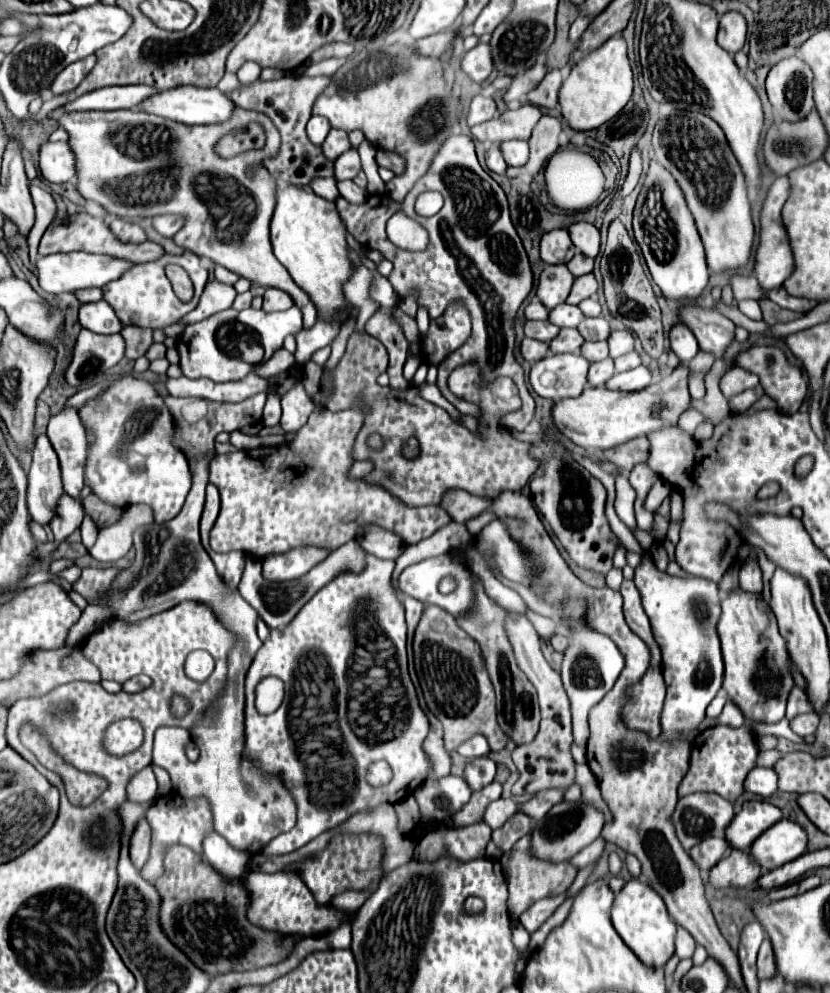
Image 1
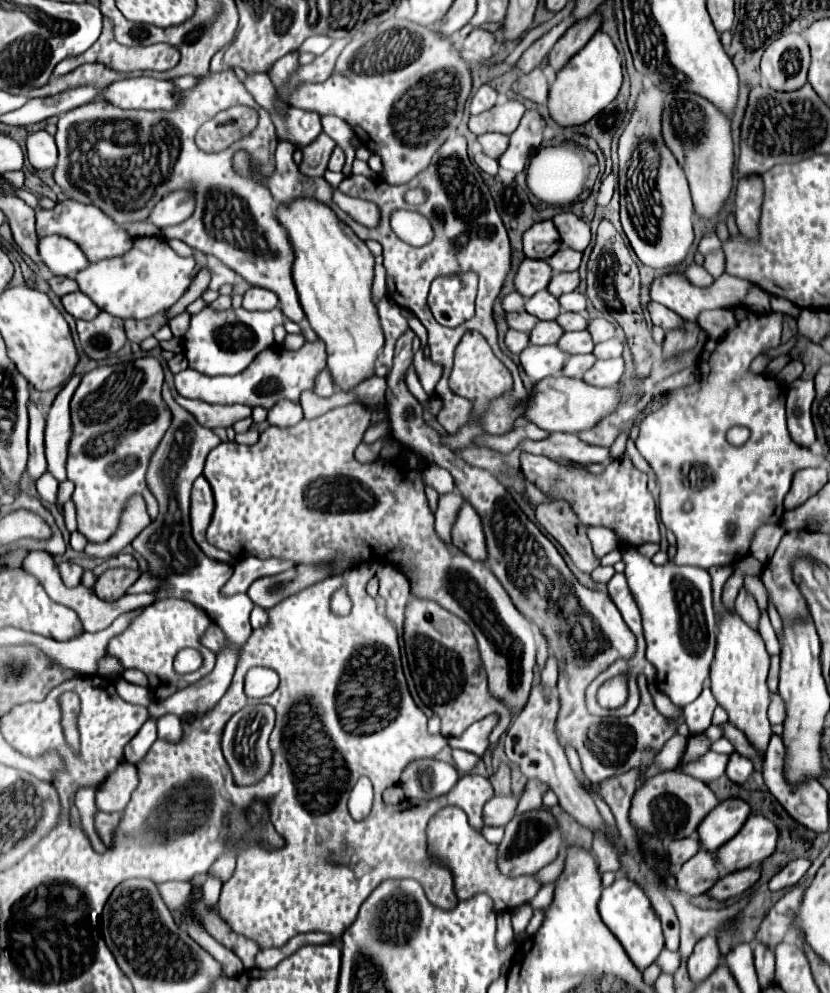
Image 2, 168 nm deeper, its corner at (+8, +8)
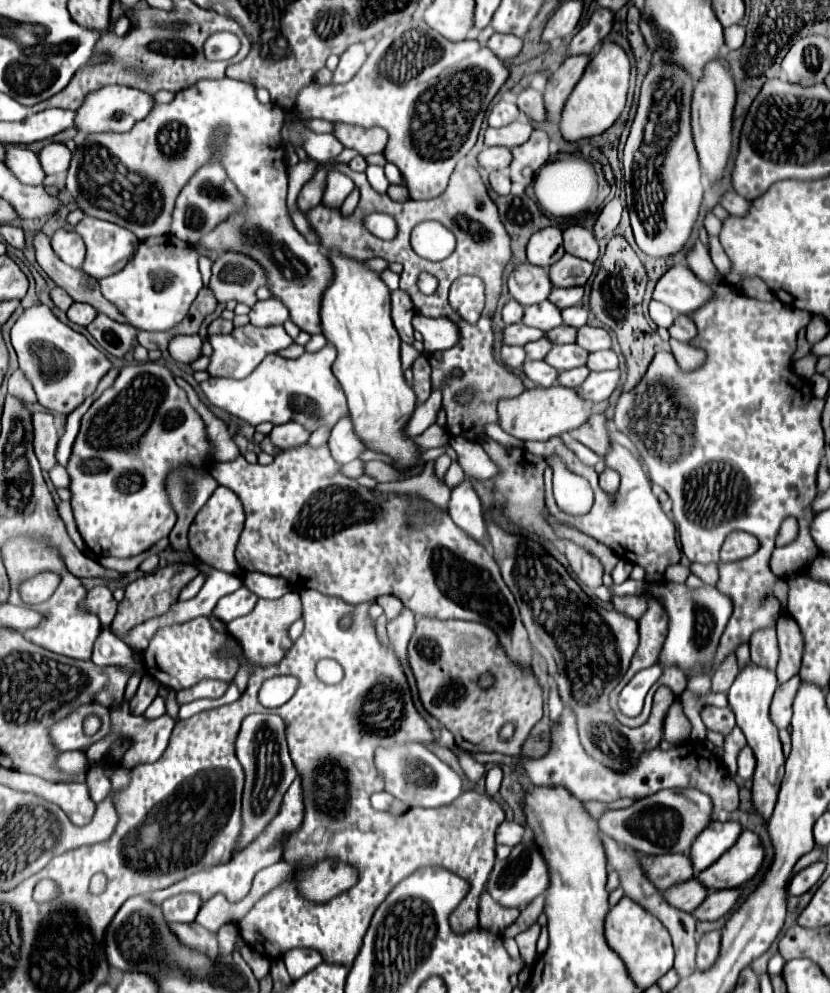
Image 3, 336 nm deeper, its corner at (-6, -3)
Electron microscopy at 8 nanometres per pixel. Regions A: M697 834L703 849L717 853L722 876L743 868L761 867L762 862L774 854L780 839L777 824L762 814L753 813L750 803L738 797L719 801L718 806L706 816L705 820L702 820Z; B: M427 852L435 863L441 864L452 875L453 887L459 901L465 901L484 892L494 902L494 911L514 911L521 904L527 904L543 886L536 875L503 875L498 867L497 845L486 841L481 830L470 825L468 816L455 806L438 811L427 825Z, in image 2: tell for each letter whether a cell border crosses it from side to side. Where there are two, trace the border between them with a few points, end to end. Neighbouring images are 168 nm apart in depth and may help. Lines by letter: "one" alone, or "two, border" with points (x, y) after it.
A: two, border (752, 812), (737, 834), (715, 851)
B: one

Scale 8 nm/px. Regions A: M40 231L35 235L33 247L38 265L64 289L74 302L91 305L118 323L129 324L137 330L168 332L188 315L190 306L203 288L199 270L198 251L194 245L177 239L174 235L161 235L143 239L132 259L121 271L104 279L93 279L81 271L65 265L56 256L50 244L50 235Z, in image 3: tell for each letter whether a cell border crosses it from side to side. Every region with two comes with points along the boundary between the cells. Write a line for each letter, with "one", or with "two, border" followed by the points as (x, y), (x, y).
A: two, border (99, 280), (98, 284), (101, 294), (121, 312), (129, 323)

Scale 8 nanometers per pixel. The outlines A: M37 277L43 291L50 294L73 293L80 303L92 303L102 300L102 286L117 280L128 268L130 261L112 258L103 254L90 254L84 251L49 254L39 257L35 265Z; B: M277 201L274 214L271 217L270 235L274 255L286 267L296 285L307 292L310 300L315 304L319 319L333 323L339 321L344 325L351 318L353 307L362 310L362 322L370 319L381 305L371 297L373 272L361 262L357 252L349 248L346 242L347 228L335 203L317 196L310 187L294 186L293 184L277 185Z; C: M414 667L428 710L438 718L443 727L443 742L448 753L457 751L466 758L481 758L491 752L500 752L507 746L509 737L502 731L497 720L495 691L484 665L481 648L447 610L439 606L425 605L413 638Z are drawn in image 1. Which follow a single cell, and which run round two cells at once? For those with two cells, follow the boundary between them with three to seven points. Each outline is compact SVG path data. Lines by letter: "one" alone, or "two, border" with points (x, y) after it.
A: two, border (100, 289), (98, 287), (86, 287), (77, 289), (73, 293)
B: two, border (349, 248), (348, 255), (354, 264), (354, 271), (342, 291), (353, 306)
C: two, border (457, 750), (464, 741), (475, 733), (479, 733), (487, 739), (491, 750)

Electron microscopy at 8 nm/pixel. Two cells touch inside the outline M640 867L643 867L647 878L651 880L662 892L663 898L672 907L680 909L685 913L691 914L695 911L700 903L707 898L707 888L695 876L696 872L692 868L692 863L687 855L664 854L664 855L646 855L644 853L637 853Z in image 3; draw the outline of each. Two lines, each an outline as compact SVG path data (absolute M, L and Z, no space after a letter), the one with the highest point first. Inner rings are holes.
M637 853L640 867L643 867L647 878L660 891L666 891L678 883L688 882L696 872L687 855L664 854L646 855Z
M695 876L688 882L678 883L663 891L662 895L672 907L691 914L700 903L706 900L708 893L704 884L700 883L700 880Z

